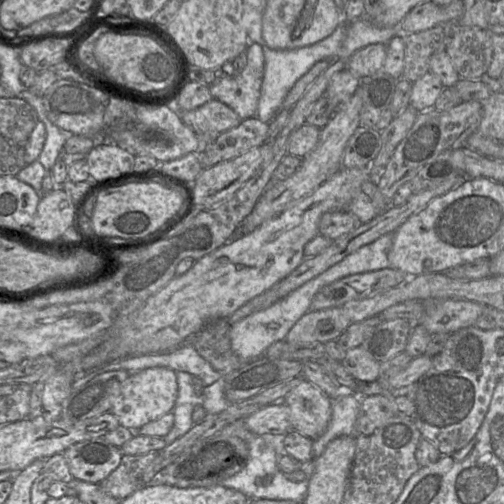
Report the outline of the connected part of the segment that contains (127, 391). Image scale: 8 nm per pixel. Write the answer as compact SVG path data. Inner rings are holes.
M152 367L131 372L111 395L111 412L119 425L137 431L143 425L172 412L178 396L176 372L167 367Z

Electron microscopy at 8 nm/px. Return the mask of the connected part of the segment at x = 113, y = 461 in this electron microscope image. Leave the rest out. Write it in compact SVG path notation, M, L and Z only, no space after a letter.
M103 437L81 441L63 453L73 479L100 483L120 464L124 456L120 447Z

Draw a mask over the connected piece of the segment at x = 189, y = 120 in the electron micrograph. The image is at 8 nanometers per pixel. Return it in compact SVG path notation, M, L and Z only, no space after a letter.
M216 99L196 109L179 112L182 121L203 140L205 146L222 132L242 122L242 118L233 109Z

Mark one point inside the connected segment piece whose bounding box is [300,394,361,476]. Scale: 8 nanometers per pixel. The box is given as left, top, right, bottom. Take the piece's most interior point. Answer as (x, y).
(345, 409)

